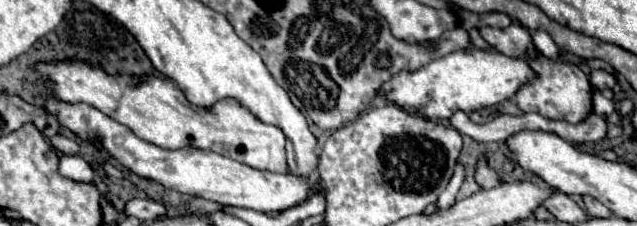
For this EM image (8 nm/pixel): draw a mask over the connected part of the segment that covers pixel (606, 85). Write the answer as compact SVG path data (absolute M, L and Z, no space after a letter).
M593 71L591 73L591 83L599 89L613 89L617 79L615 79L615 75L611 75L607 71Z

